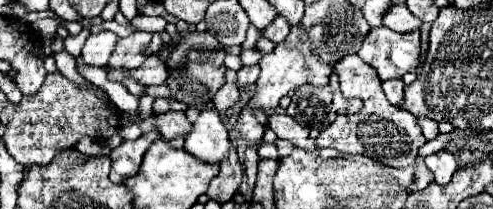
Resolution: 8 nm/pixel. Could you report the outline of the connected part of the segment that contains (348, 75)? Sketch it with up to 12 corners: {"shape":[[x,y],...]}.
{"shape":[[359,56],[335,64],[346,98],[317,148],[407,168],[427,142],[415,116],[387,102]]}

